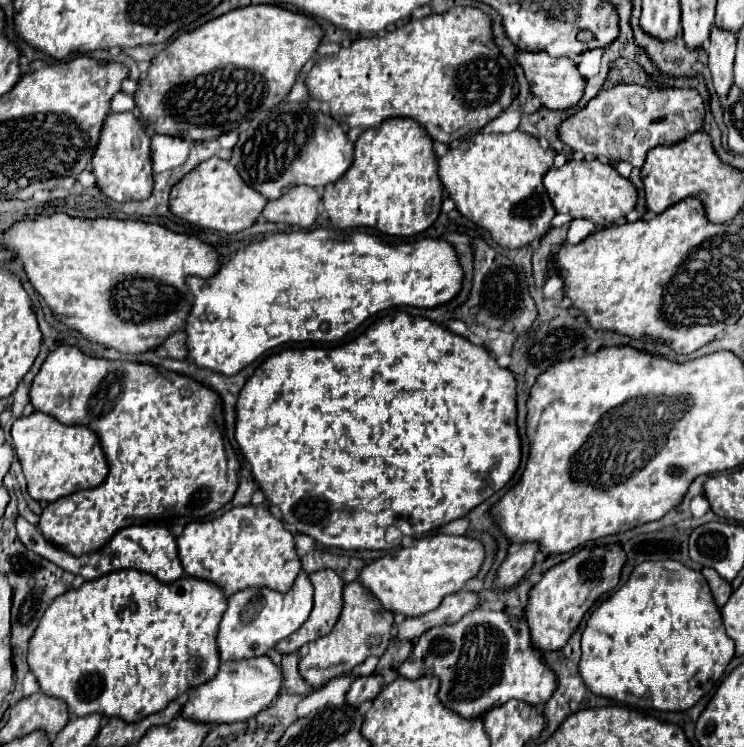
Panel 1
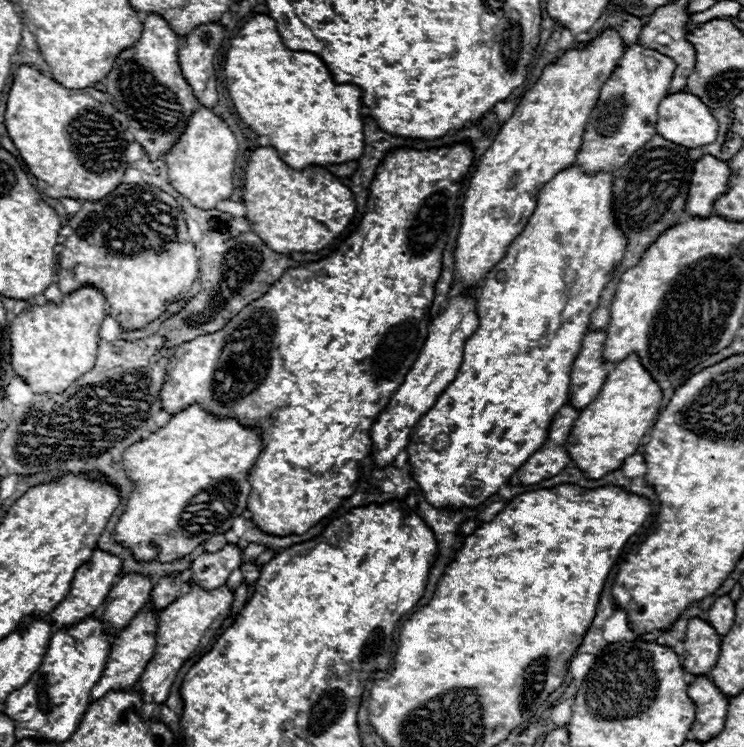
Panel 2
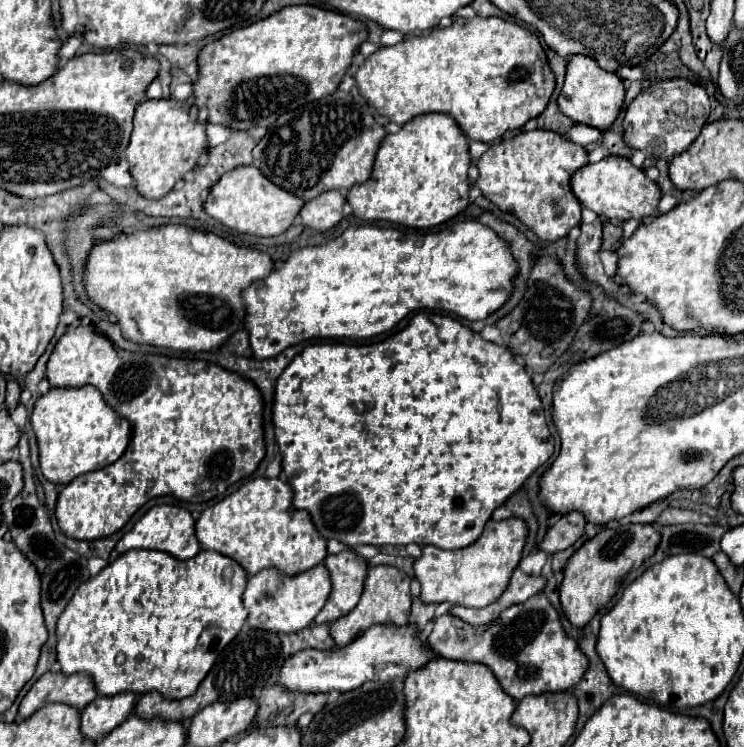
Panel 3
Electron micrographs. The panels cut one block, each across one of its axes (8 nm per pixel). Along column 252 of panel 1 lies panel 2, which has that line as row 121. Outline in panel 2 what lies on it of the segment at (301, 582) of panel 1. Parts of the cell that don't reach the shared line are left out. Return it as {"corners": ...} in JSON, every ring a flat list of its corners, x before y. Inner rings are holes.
{"corners":[[638,44,630,46,600,92,574,164,586,174,616,172,622,164,626,164,628,158,656,134,658,104,668,92,672,74,674,62,668,56,646,50]]}

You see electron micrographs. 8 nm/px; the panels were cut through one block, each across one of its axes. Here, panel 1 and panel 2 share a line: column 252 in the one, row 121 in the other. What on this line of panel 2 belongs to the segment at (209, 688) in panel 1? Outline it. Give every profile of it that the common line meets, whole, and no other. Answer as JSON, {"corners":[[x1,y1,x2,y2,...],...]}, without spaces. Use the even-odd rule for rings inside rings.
{"corners":[[678,92,660,102,660,120,656,130,662,138,674,144,700,148,716,140,718,122,710,114,710,108,700,102,700,98]]}

